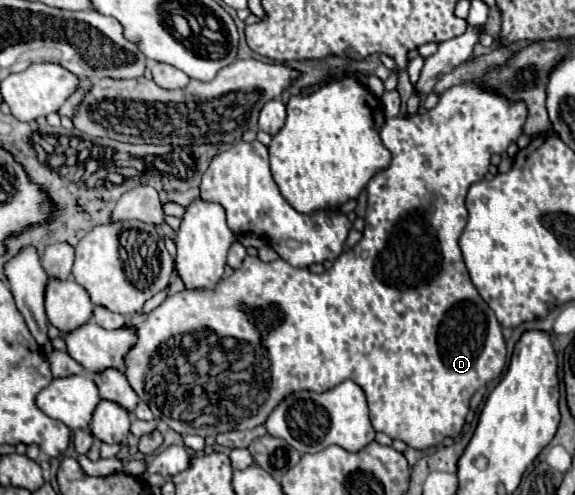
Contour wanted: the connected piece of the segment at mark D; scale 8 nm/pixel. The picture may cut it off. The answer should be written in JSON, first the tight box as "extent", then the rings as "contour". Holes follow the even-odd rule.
{"extent":[125,84,527,450],"contour":[[[459,84],[449,90],[445,90],[439,98],[439,104],[425,114],[417,116],[397,116],[389,118],[381,130],[381,140],[385,148],[393,154],[391,166],[377,176],[371,178],[367,184],[369,202],[367,202],[367,216],[365,216],[365,230],[363,240],[355,244],[351,250],[343,252],[329,270],[323,274],[315,274],[307,268],[293,268],[285,260],[277,258],[273,262],[261,262],[257,256],[245,256],[243,266],[237,268],[229,278],[223,278],[215,290],[183,290],[173,296],[167,296],[161,306],[157,306],[151,314],[147,314],[143,320],[135,314],[127,322],[127,326],[133,326],[137,330],[137,344],[131,348],[131,352],[125,358],[127,366],[127,380],[131,388],[137,392],[137,396],[151,408],[155,418],[165,422],[171,430],[179,434],[197,434],[197,436],[217,436],[221,432],[231,430],[251,430],[255,426],[265,424],[267,416],[275,410],[275,406],[287,398],[291,392],[309,390],[309,392],[327,392],[335,388],[337,384],[345,380],[353,380],[361,386],[361,390],[367,396],[369,412],[371,412],[371,424],[375,432],[385,432],[393,440],[403,440],[407,446],[417,450],[427,450],[439,446],[447,436],[455,438],[465,424],[465,416],[469,412],[469,400],[471,396],[485,386],[489,380],[501,374],[505,366],[505,340],[501,334],[501,326],[491,312],[491,308],[483,302],[475,286],[471,284],[471,278],[467,274],[467,268],[461,258],[461,250],[457,246],[457,240],[467,224],[467,208],[465,208],[465,196],[473,182],[483,180],[483,176],[489,170],[491,156],[497,152],[505,152],[511,142],[515,142],[521,136],[521,128],[527,118],[527,108],[523,102],[509,104],[503,96],[491,94],[479,84]],[[445,320],[445,338],[441,348],[439,330]]]}

